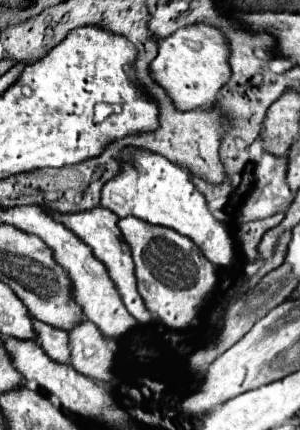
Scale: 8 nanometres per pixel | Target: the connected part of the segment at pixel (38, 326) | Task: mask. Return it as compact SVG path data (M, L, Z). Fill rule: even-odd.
M31 318L33 332L37 336L37 342L43 346L49 356L53 356L55 362L69 362L69 342L67 342L67 332L61 328L55 328L51 324L45 324L37 318Z

